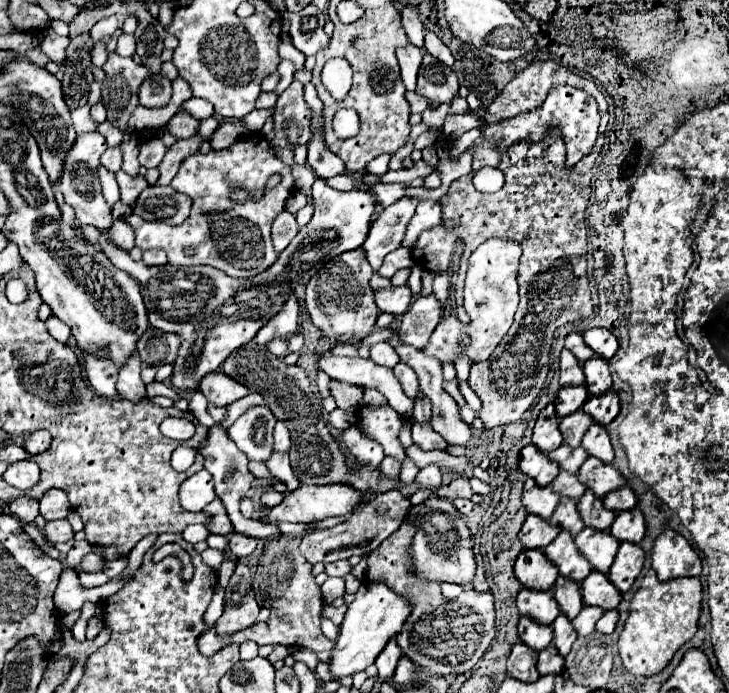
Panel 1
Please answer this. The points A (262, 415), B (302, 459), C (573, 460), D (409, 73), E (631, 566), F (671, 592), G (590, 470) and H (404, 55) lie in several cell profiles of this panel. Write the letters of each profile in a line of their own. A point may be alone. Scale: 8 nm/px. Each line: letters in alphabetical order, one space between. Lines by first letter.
A
B
C
D H
E
F
G

